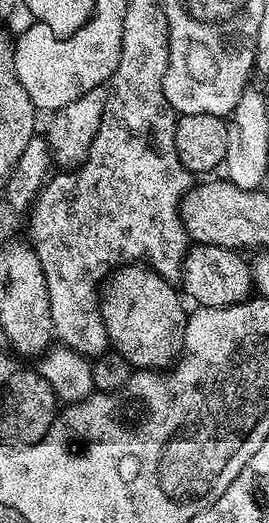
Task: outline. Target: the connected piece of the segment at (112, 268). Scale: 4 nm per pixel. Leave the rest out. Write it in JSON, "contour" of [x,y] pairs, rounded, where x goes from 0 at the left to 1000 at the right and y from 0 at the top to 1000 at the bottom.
{"contour":[[[602,50],[587,88],[572,80],[558,80],[558,88],[535,88],[528,80],[513,96],[476,88],[468,107],[450,107],[431,140],[413,149],[372,247],[327,296],[279,325],[212,327],[138,367],[130,382],[115,384],[100,400],[97,459],[134,482],[134,503],[164,532],[193,633],[212,652],[264,667],[312,669],[323,658],[390,648],[387,616],[372,602],[372,556],[435,514],[502,507],[491,505],[502,497],[554,497],[569,505],[554,507],[584,522],[610,524],[621,512],[665,514],[680,507],[706,472],[669,394],[717,358],[721,337],[662,302],[662,222],[639,212],[610,178],[628,113],[625,50]]]}

